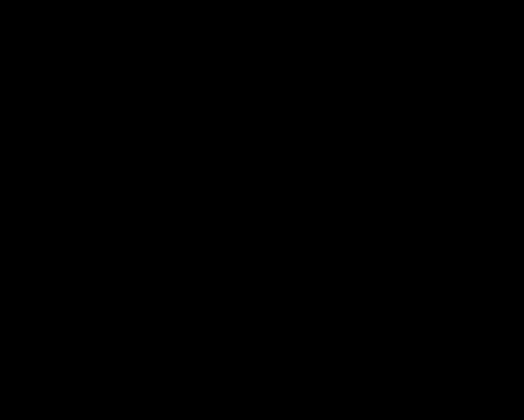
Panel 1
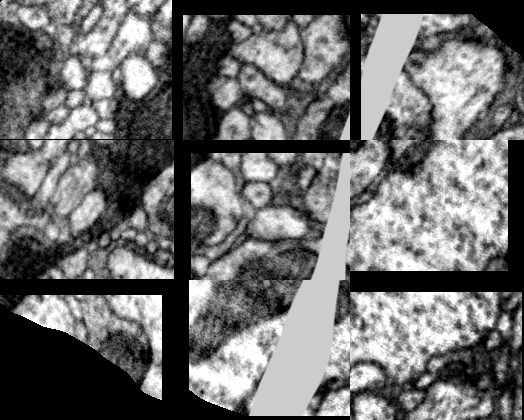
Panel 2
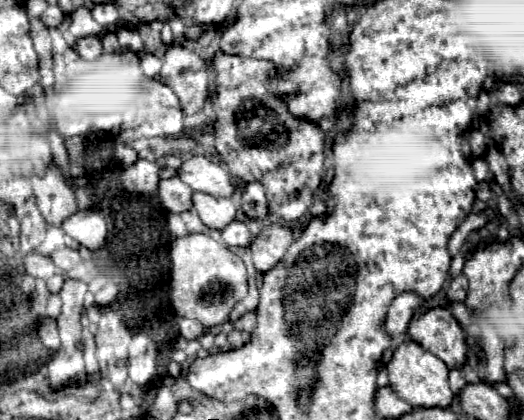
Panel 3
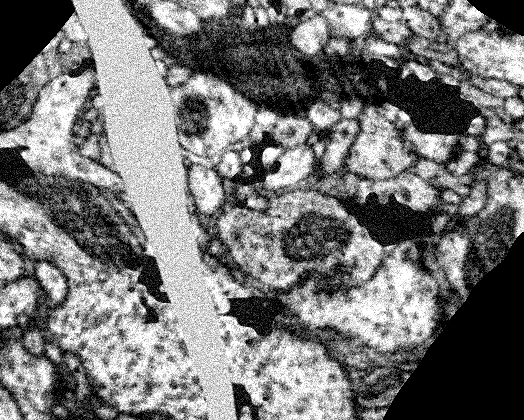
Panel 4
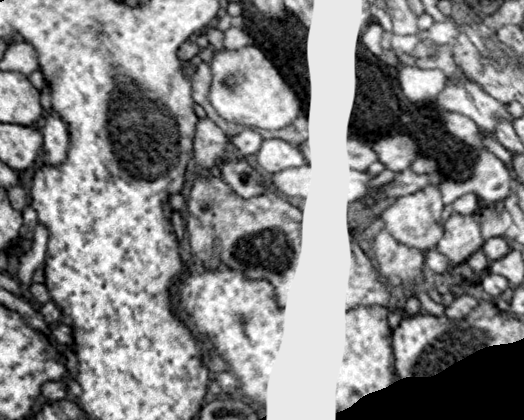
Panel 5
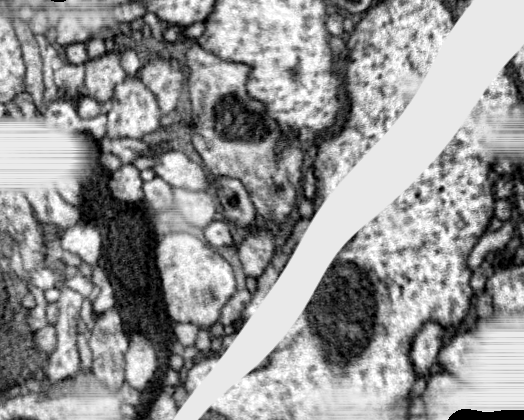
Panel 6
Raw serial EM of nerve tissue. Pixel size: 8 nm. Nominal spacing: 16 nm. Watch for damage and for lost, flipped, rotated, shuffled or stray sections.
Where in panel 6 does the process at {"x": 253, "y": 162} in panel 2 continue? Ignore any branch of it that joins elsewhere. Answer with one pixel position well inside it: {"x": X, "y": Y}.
{"x": 197, "y": 209}

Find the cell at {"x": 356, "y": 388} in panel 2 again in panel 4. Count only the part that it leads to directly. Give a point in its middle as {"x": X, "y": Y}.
{"x": 53, "y": 284}

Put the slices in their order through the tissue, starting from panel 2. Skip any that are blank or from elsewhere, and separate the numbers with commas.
2, 4, 3, 5, 6

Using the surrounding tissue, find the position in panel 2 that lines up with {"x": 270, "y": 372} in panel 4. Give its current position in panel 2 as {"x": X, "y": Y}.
{"x": 464, "y": 177}

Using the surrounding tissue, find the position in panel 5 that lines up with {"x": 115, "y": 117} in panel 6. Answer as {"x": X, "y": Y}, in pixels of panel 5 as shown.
{"x": 434, "y": 206}

